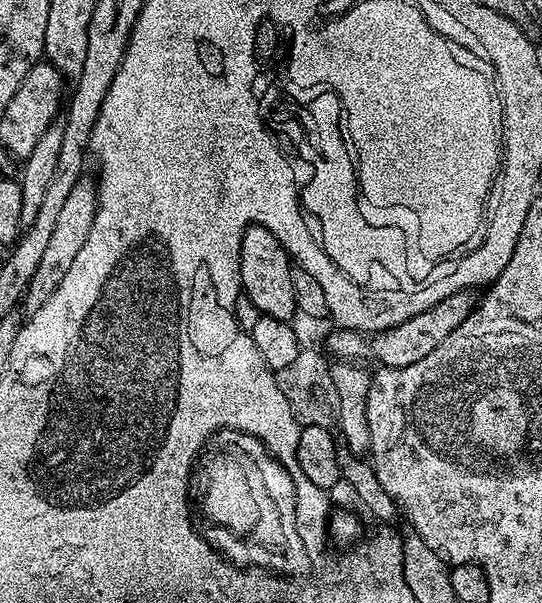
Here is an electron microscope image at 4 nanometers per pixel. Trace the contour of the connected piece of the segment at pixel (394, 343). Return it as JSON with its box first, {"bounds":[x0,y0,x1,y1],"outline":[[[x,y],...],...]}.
{"bounds":[328,290,478,367],"outline":[[[475,290],[459,291],[450,293],[450,297],[445,297],[443,301],[438,301],[438,305],[430,305],[430,309],[422,313],[414,313],[402,325],[387,327],[384,331],[377,331],[371,337],[366,337],[362,331],[346,331],[343,329],[333,330],[333,335],[328,339],[328,347],[336,354],[335,358],[340,361],[360,361],[365,355],[368,359],[373,359],[380,367],[405,367],[414,365],[414,361],[422,361],[429,353],[434,353],[466,317],[478,302],[478,295]]]}

